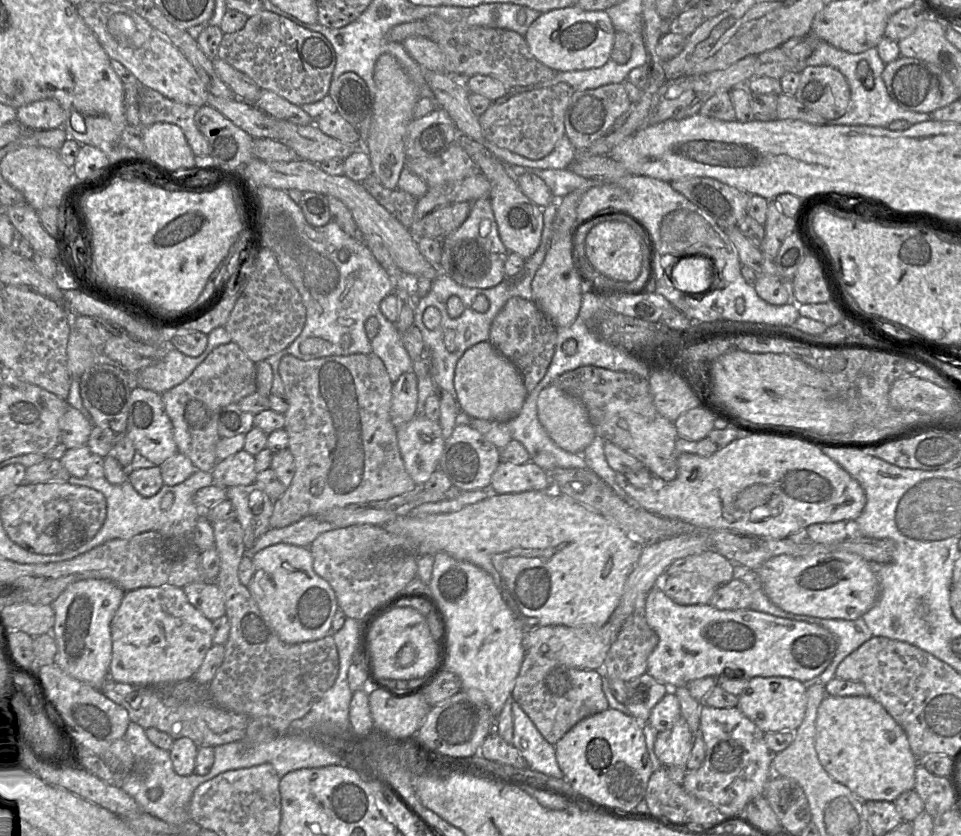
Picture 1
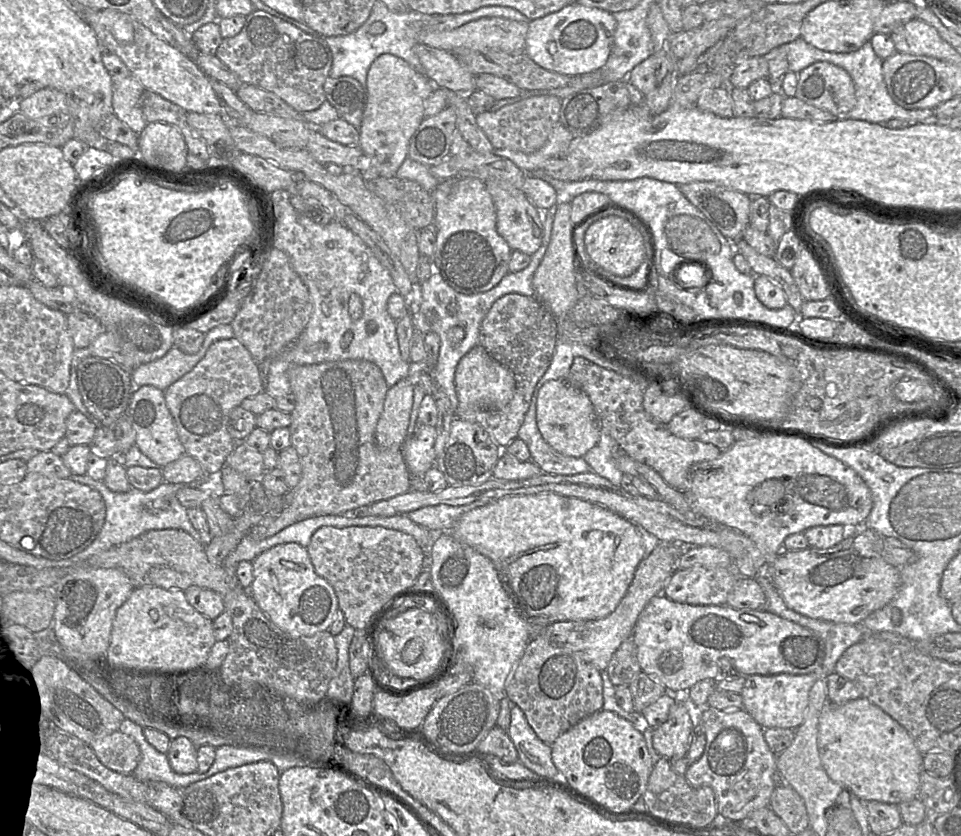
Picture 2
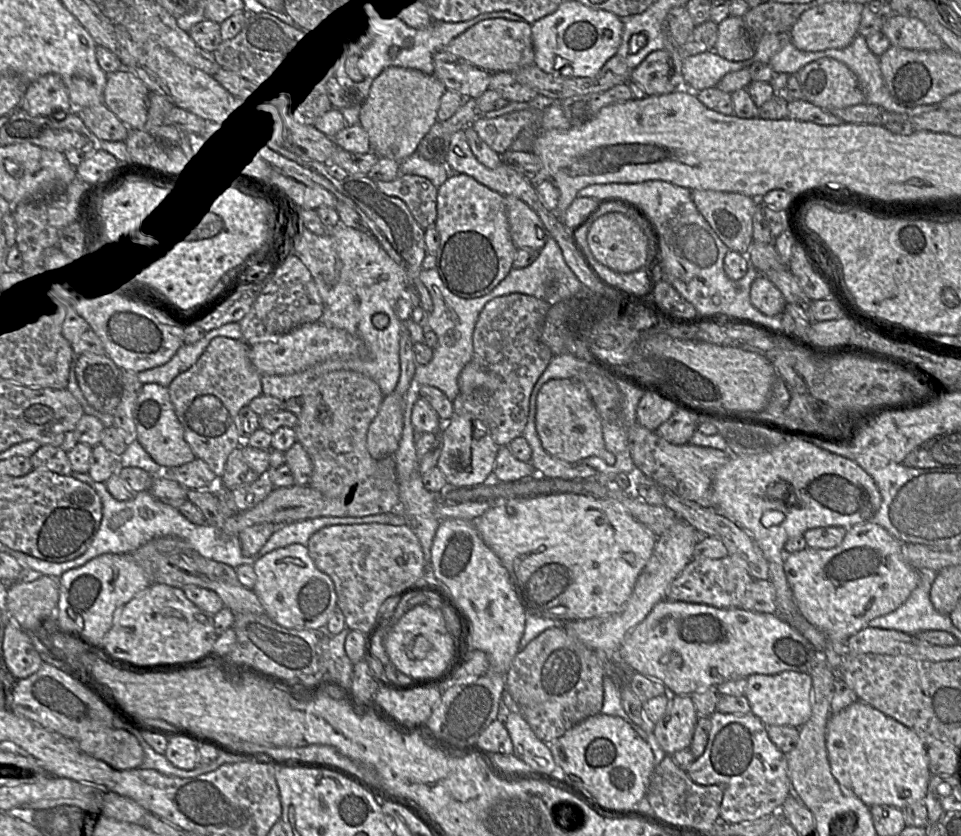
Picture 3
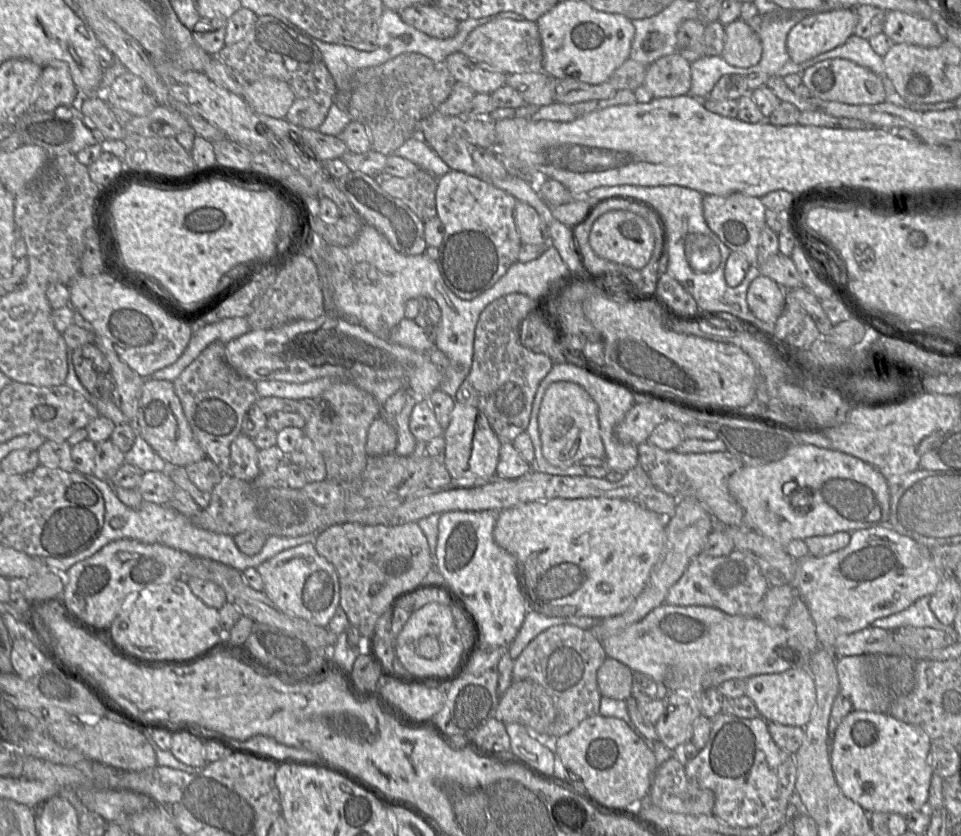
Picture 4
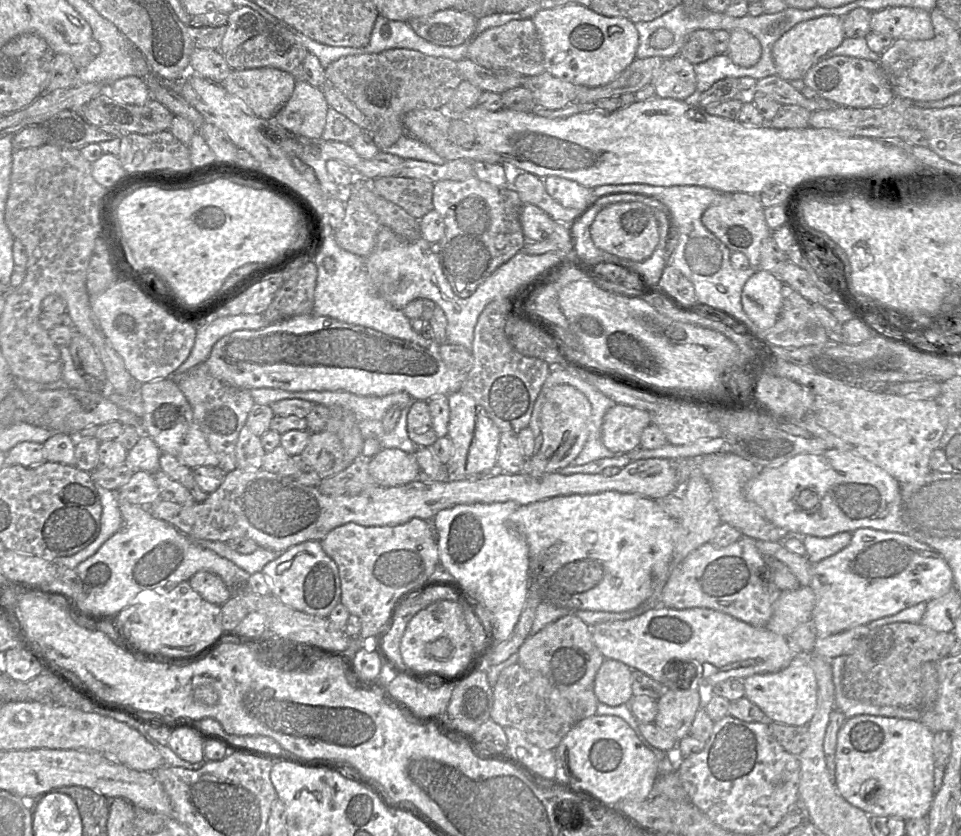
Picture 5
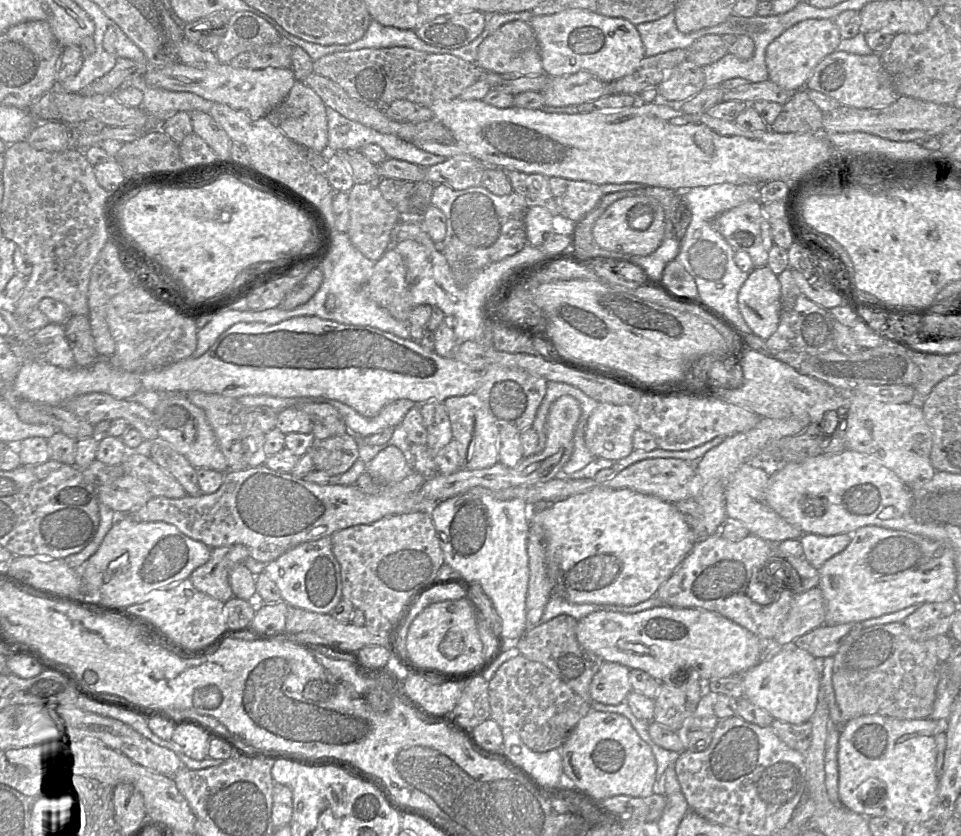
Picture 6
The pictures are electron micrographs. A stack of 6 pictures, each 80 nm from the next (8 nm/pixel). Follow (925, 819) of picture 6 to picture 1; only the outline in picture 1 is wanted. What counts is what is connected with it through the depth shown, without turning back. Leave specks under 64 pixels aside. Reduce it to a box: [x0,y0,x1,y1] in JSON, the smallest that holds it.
[815,695,920,802]

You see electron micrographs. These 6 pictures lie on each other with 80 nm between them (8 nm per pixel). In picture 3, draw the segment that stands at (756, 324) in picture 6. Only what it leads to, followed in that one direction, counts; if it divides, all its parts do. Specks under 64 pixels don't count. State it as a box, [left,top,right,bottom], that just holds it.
[750,274,786,316]

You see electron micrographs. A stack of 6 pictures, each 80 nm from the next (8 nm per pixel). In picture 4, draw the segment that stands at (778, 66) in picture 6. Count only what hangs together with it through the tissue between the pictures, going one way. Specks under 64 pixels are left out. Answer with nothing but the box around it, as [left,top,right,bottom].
[786,8,857,64]

